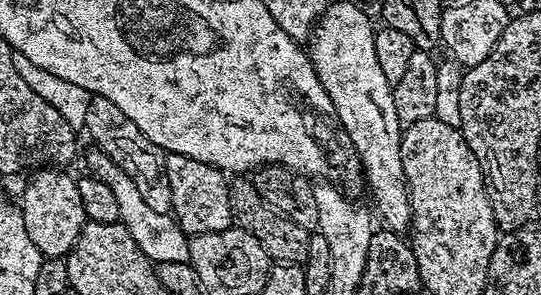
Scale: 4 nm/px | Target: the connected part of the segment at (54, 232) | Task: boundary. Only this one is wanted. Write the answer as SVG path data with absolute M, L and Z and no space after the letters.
M48 167L32 172L28 179L21 199L19 198L19 206L29 239L46 258L64 258L71 252L86 221L76 178L67 174L66 170Z

